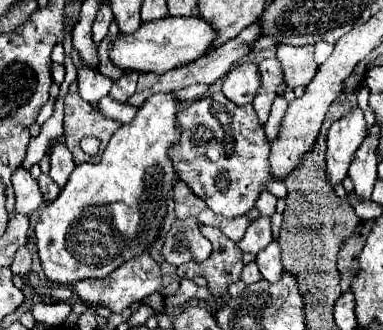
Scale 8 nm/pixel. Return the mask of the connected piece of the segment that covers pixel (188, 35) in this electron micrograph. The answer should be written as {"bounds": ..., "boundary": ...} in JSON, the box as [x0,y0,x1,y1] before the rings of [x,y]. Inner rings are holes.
{"bounds":[110,16,212,74],"boundary":[[[166,16],[154,22],[142,22],[140,28],[132,34],[118,34],[110,46],[110,60],[116,68],[128,72],[154,72],[164,74],[180,64],[188,64],[208,52],[208,44],[212,44],[212,28],[198,20],[198,16]]]}

